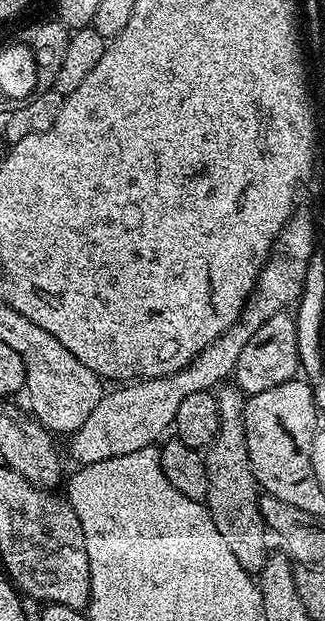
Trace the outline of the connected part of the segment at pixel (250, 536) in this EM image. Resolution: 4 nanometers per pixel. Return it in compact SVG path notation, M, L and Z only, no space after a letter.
M222 387L217 390L218 410L220 411L220 427L216 439L205 450L206 470L208 471L208 495L205 506L212 515L212 523L226 540L232 555L236 555L236 563L251 575L262 572L268 559L266 553L266 537L268 530L260 515L258 499L260 486L252 471L252 459L248 455L246 442L246 402L241 389Z

